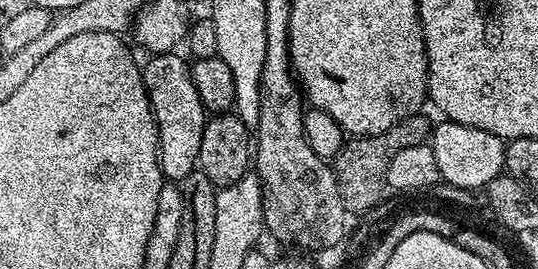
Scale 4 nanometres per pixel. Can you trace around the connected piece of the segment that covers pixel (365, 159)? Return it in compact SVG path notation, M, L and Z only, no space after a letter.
M419 112L400 120L400 124L392 124L388 132L373 134L367 138L351 137L343 145L338 157L333 159L334 174L342 179L342 189L346 198L355 206L377 207L378 194L382 190L382 176L386 172L386 166L392 164L396 152L403 148L423 145L432 133L432 122L425 118L425 113Z

